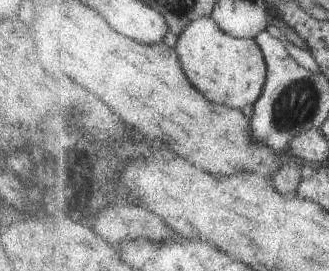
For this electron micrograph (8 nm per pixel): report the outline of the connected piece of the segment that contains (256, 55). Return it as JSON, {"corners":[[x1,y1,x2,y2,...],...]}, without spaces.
{"corners":[[212,16,195,20,179,37,175,50,188,80,210,102,241,110,262,96,268,64,257,42,224,32]]}

